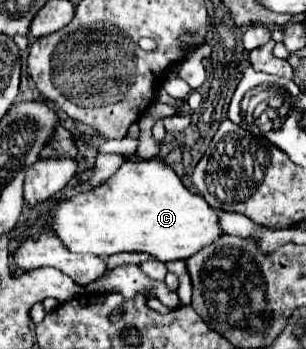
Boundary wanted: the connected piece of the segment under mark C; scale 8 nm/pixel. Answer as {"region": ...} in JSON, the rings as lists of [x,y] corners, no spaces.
{"region":[[[152,158],[150,162],[124,162],[106,184],[70,200],[54,200],[52,206],[54,216],[48,218],[48,224],[70,252],[90,252],[102,258],[118,252],[146,252],[160,262],[188,260],[224,234],[218,224],[218,212],[210,208],[202,196],[192,194],[178,174],[160,158]]]}

